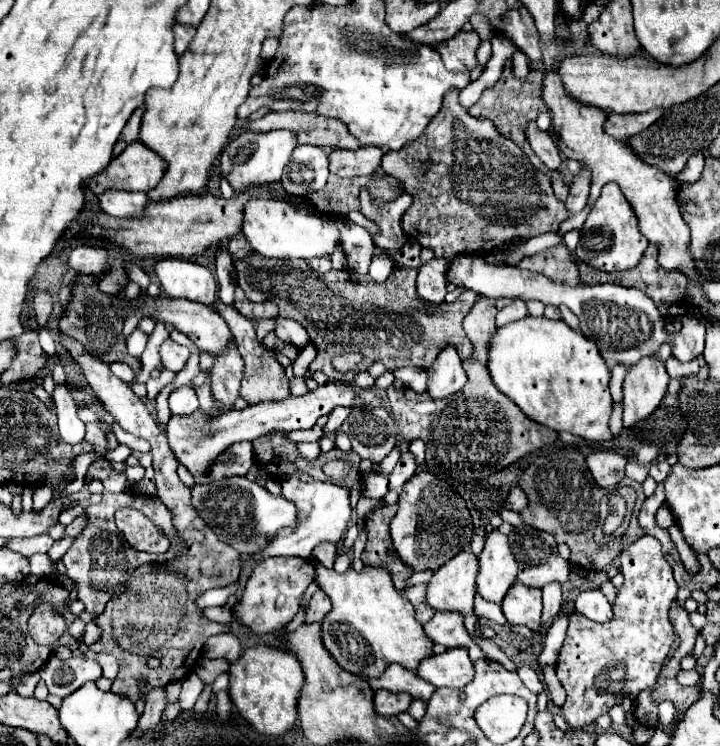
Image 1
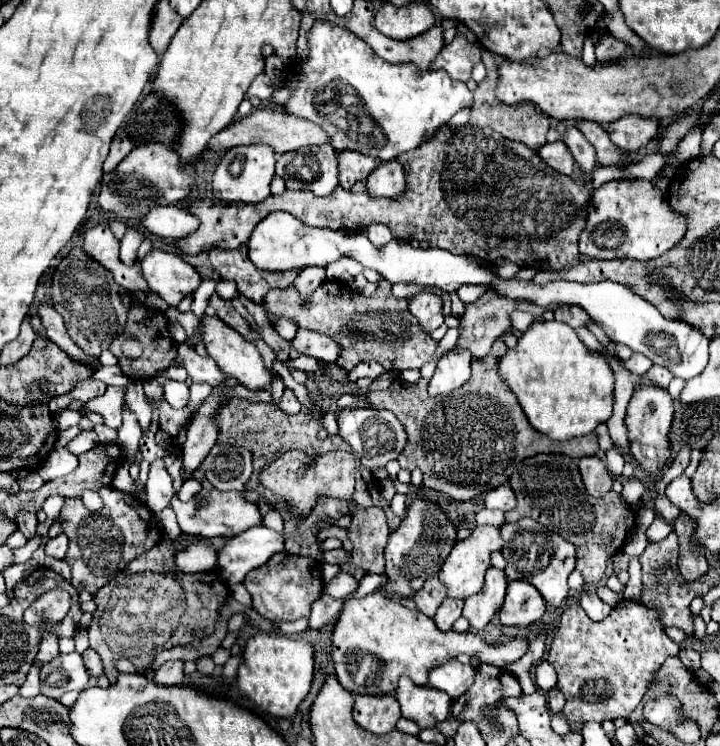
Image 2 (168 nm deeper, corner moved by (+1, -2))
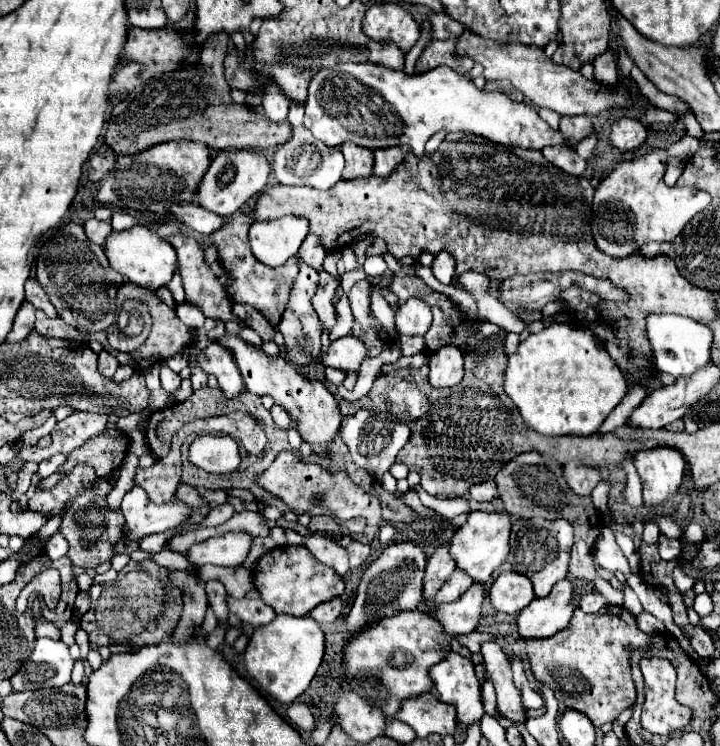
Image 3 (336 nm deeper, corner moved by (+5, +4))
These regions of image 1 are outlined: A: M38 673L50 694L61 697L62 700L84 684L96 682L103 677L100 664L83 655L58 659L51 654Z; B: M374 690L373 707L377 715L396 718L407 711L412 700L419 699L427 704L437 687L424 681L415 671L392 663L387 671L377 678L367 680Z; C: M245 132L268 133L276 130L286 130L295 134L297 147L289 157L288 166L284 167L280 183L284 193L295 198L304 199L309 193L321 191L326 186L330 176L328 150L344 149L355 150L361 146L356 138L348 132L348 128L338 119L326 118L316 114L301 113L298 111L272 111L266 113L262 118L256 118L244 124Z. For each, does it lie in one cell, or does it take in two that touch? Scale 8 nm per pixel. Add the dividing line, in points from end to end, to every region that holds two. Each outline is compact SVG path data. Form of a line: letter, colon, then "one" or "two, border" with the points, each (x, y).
A: one
B: two, border (374, 690), (385, 688), (394, 692), (403, 691), (413, 699)
C: two, border (297, 146), (311, 144), (328, 149)

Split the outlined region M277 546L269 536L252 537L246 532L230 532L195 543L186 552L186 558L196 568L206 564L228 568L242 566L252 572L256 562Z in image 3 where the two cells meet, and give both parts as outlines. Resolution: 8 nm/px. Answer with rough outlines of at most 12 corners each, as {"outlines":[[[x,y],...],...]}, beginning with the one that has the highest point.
{"outlines":[[[246,532],[212,536],[190,546],[186,558],[240,567],[251,549]],[[253,537],[242,567],[252,572],[263,555],[277,548],[271,537]]]}

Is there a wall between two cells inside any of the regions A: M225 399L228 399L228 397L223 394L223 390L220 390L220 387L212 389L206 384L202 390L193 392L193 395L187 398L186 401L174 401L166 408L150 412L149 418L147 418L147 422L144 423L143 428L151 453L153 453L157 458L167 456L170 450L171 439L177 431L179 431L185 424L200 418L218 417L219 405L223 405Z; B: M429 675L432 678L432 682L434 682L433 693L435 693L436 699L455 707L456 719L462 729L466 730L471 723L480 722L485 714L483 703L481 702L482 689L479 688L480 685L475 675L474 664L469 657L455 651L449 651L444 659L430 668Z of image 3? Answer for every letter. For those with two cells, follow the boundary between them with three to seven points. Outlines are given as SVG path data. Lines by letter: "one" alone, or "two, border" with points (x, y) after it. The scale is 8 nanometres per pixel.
A: one
B: one

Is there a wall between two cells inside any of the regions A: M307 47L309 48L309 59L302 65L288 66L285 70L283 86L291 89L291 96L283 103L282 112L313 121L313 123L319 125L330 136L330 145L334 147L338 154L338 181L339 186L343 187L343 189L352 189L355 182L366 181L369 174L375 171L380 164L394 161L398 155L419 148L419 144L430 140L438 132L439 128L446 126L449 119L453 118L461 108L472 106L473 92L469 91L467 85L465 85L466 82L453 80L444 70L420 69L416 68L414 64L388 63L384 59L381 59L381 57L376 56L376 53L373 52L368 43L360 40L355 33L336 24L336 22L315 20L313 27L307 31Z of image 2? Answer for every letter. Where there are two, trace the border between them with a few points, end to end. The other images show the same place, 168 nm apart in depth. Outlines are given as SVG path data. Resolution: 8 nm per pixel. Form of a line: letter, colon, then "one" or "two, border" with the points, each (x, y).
A: two, border (337, 153), (346, 149), (355, 150), (376, 156), (382, 162)

